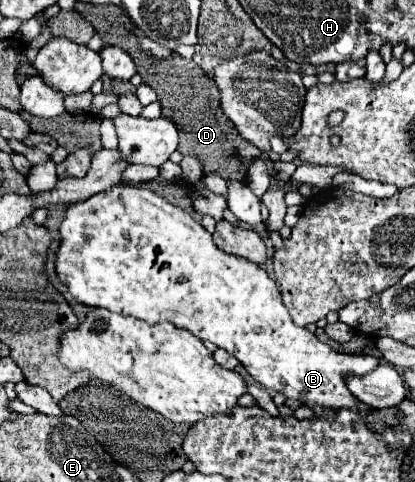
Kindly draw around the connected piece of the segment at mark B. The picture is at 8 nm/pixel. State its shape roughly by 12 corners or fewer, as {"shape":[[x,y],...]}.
{"shape":[[115,184],[65,210],[71,296],[167,320],[269,392],[351,408],[381,362],[293,324],[261,266]]}

